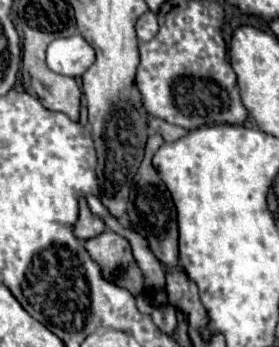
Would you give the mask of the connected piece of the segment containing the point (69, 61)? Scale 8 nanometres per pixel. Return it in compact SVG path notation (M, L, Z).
M80 36L56 38L46 50L46 64L56 74L78 78L94 62L94 48Z

